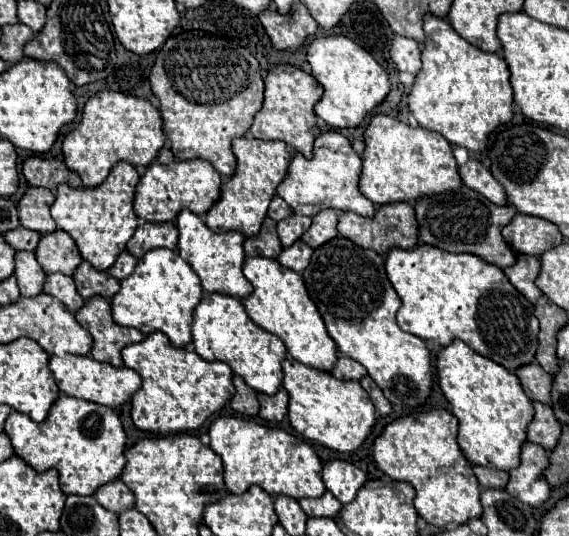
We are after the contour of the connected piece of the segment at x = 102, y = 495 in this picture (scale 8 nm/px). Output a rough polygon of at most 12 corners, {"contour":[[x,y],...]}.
{"contour":[[120,478],[94,494],[116,514],[134,506],[134,496]]}

